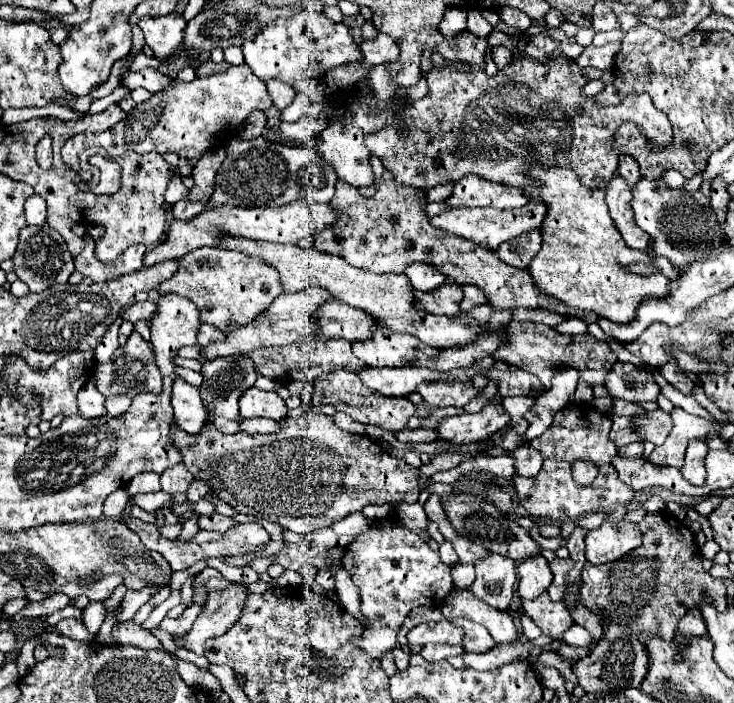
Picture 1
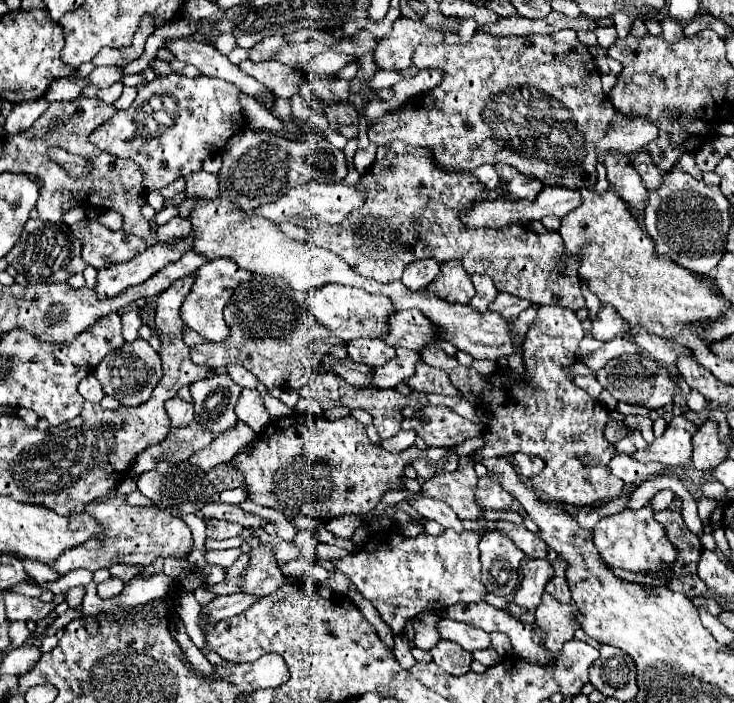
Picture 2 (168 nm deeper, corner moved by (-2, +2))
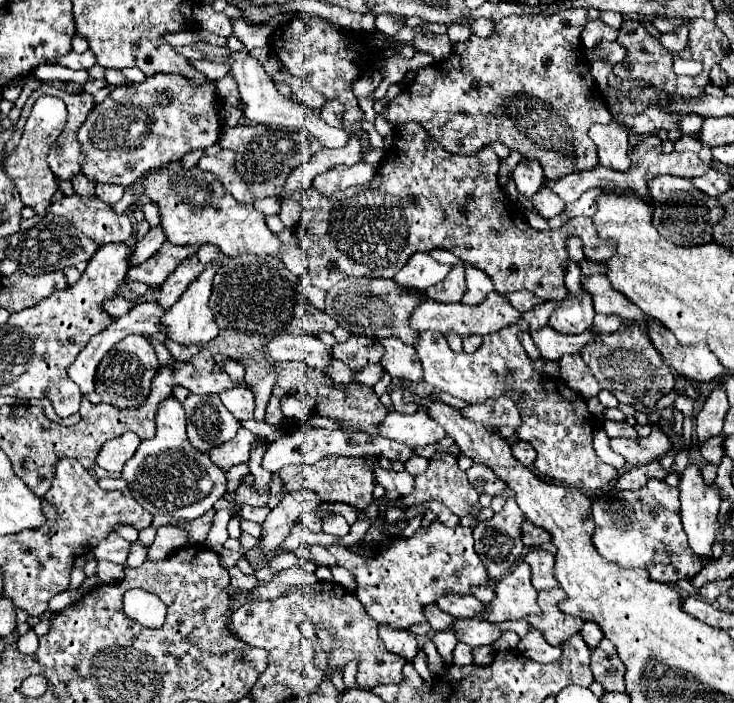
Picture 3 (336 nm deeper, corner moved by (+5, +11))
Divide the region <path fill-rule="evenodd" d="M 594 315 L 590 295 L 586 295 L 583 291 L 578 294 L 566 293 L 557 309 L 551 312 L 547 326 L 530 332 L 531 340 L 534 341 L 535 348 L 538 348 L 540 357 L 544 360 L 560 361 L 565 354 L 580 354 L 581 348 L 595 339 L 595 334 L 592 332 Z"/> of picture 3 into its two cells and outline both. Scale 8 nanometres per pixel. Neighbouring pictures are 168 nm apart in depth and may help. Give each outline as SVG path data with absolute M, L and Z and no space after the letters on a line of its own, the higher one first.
M566 293L557 309L551 312L548 326L560 334L576 335L592 330L595 310L590 295Z
M548 325L530 333L540 357L551 361L560 361L565 354L580 354L581 348L595 339L592 330L582 334L567 335L560 334Z

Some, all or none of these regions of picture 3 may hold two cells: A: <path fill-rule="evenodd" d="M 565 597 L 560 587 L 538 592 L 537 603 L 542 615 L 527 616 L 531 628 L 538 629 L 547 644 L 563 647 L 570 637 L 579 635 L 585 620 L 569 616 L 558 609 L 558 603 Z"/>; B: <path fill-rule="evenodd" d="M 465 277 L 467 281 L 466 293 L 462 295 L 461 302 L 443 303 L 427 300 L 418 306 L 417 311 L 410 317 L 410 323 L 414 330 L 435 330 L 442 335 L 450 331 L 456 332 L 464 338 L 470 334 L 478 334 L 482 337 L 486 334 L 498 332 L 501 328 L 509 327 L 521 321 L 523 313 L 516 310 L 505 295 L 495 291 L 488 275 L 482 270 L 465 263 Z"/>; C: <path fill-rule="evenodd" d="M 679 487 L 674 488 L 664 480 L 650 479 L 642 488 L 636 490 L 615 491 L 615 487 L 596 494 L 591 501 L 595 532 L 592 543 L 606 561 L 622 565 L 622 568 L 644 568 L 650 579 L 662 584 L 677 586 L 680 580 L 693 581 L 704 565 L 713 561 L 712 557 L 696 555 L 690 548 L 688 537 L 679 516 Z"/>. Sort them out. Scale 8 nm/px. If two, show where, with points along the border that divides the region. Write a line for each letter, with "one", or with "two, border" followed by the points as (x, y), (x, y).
A: one
B: two, border (494, 291), (490, 291), (480, 302), (475, 304), (460, 302)
C: one

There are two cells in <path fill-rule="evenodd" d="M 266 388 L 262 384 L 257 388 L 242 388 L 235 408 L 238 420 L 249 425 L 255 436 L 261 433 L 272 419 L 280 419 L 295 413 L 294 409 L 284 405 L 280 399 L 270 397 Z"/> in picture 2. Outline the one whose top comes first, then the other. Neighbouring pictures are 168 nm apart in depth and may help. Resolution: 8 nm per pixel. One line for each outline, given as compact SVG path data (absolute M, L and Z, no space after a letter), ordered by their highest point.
M260 384L257 386L257 391L262 395L264 403L271 414L272 419L280 419L281 417L291 416L295 413L294 409L284 405L278 398L270 397L266 391L266 386Z
M242 388L235 413L238 420L249 425L255 436L271 422L272 417L257 388Z

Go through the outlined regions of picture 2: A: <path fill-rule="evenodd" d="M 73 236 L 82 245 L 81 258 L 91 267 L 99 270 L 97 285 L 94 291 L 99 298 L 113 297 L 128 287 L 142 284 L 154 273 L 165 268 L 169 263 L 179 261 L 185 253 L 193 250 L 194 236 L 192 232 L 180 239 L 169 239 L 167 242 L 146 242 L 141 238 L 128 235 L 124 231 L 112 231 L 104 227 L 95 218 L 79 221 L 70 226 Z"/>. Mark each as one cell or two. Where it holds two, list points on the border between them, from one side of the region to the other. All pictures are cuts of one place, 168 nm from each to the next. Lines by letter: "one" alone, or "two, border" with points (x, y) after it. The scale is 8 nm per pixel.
A: two, border (149, 242), (142, 252), (130, 260), (111, 264), (99, 270)

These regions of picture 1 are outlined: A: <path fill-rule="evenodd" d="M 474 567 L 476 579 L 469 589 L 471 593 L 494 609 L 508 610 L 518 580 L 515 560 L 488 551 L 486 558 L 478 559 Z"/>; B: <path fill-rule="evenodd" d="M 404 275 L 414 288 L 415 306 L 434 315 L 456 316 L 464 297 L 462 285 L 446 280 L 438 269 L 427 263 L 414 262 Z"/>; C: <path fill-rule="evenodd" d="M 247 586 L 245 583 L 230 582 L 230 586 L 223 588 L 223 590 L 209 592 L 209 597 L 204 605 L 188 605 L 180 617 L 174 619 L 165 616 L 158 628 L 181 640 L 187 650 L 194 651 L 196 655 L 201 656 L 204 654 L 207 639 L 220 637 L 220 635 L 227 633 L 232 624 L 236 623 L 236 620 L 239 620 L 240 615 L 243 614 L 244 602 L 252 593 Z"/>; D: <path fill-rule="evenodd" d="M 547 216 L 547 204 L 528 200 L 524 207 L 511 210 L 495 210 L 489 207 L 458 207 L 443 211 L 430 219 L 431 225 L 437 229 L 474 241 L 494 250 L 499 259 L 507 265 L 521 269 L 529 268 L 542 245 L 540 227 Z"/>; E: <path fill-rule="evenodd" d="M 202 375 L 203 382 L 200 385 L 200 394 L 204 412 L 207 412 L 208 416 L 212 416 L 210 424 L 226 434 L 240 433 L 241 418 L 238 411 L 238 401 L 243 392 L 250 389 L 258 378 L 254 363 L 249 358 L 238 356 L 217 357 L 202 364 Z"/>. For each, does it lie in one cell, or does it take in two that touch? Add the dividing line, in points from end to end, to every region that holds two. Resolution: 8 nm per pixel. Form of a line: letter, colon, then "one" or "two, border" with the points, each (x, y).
A: one
B: two, border (446, 280), (441, 286), (432, 290), (414, 290)
C: two, border (204, 605), (194, 623), (180, 639)
D: two, border (539, 227), (536, 226), (529, 231), (503, 241), (494, 250)
E: two, border (212, 418), (214, 416), (222, 416), (228, 419), (239, 418)

